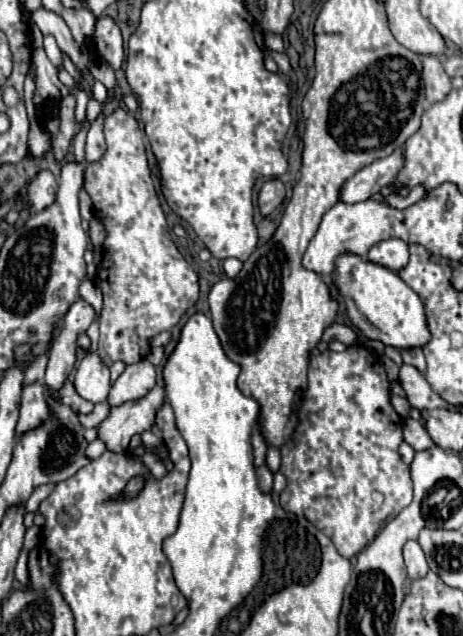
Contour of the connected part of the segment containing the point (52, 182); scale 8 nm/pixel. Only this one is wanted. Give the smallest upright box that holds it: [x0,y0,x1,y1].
[25,170,57,212]

